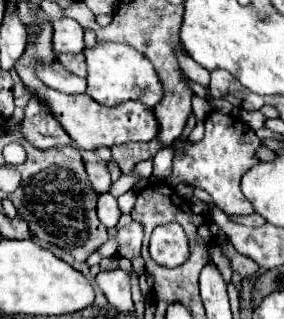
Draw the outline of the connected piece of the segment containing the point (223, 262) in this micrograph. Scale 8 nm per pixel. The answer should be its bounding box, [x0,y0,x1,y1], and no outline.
[209,245,232,284]

